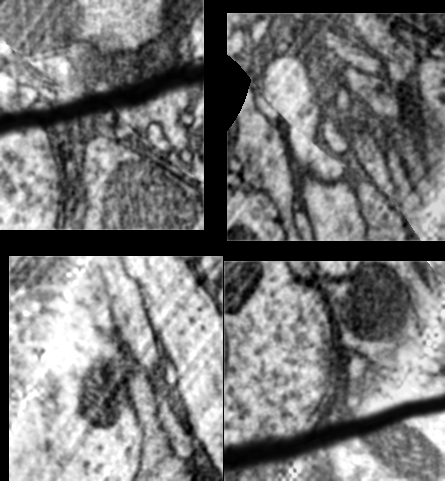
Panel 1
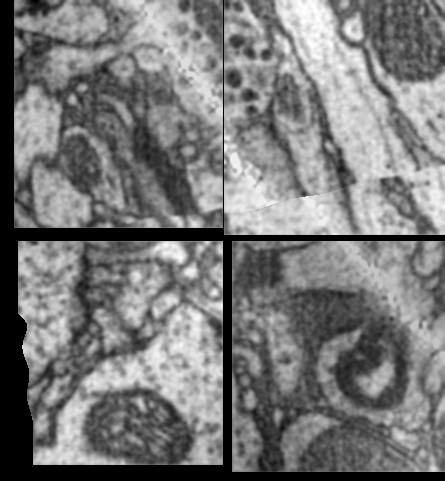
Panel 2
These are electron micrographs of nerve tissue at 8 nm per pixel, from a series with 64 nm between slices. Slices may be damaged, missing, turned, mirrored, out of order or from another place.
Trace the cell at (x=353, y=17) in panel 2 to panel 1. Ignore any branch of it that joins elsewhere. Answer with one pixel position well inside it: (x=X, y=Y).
(x=213, y=261)

